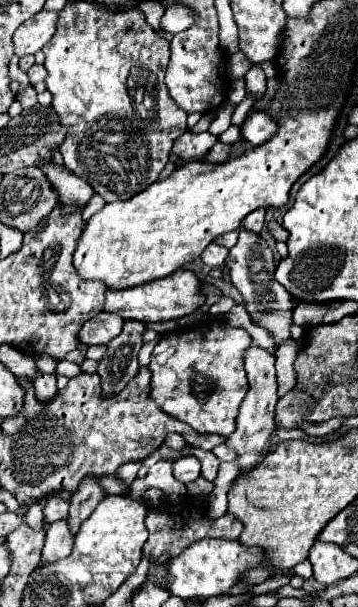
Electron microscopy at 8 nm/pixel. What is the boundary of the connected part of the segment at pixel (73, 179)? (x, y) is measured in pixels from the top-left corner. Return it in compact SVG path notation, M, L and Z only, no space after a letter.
M48 162L46 166L40 166L40 168L50 178L50 182L54 182L54 186L58 186L58 192L62 194L62 204L88 204L88 200L94 192L88 182L84 182L82 178L78 178L74 172L66 170L66 168L54 166L52 162Z

